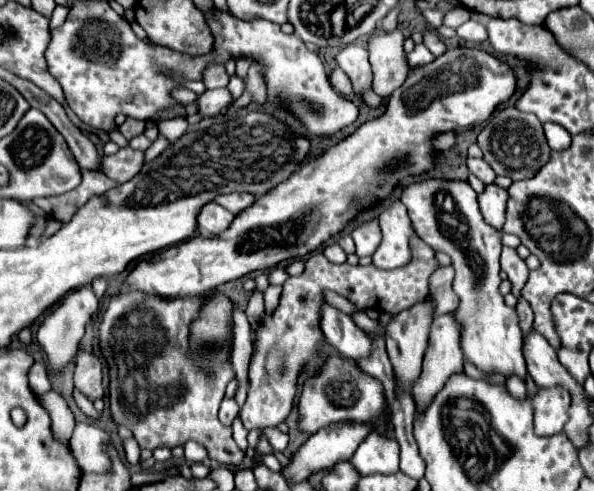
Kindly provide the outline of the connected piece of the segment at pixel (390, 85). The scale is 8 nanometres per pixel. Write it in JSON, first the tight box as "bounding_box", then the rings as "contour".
{"bounding_box":[369,28,407,98],"contour":[[[377,28],[369,40],[369,62],[373,66],[373,92],[389,98],[407,78],[407,62],[403,52],[403,34],[399,30],[385,32]]]}

